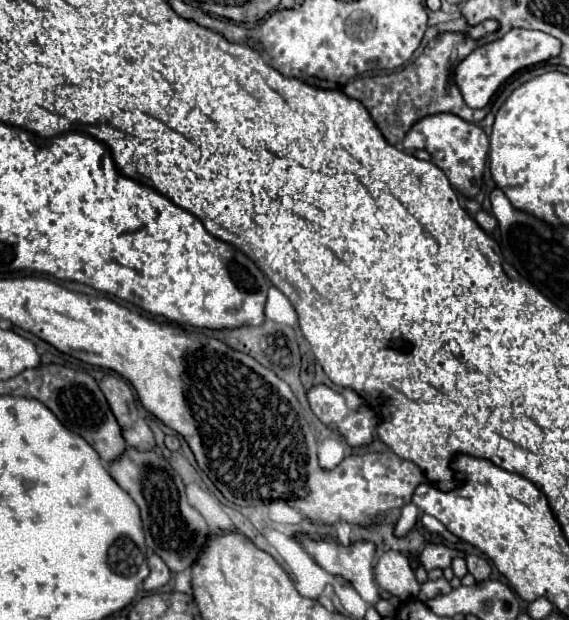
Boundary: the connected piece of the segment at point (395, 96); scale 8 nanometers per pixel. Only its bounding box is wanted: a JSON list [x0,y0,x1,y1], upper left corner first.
[342,32,488,148]

